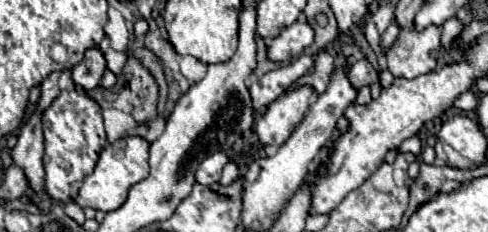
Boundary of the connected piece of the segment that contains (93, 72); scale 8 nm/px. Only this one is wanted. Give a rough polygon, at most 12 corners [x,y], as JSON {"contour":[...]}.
{"contour":[[99,47],[85,51],[71,69],[75,85],[91,91],[101,85],[107,63]]}

